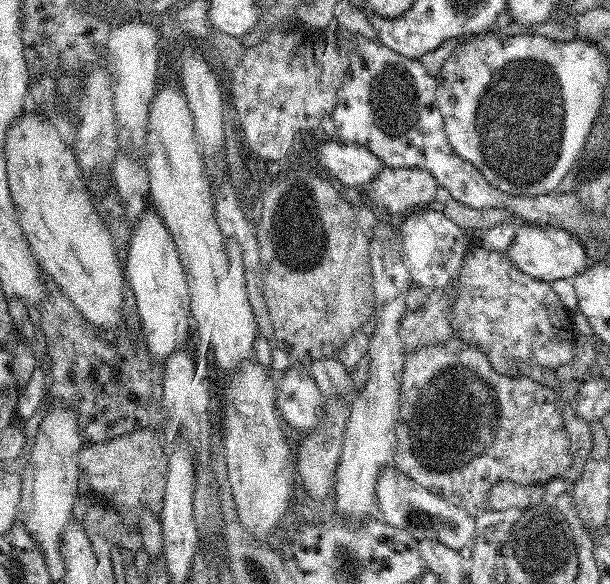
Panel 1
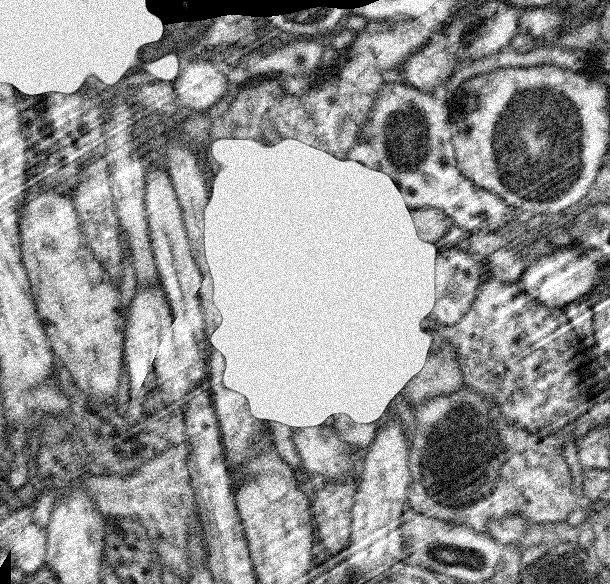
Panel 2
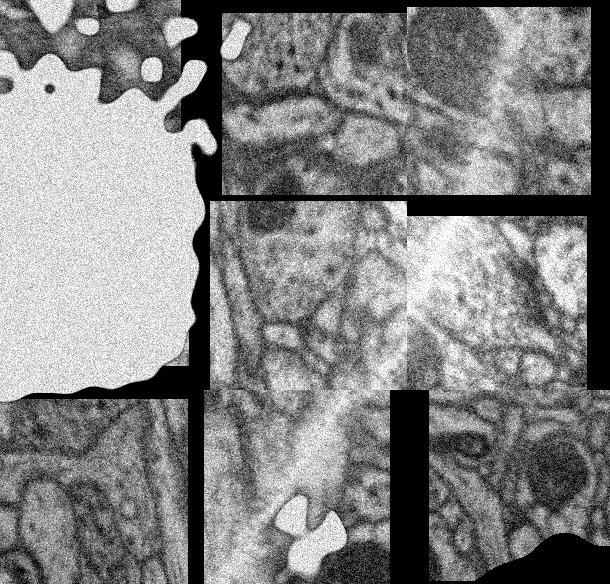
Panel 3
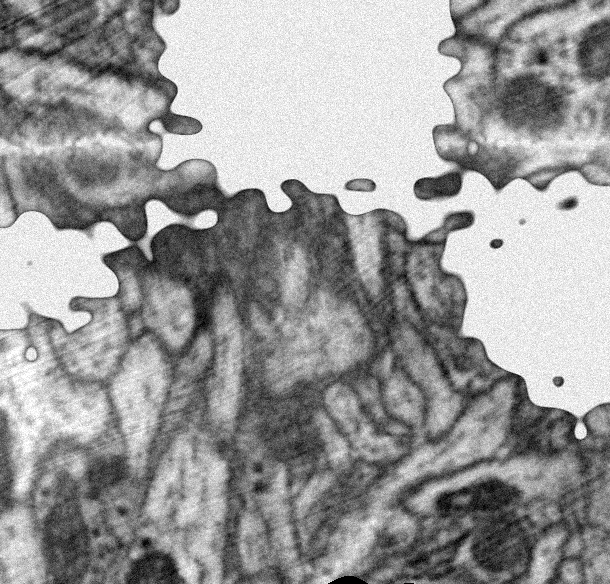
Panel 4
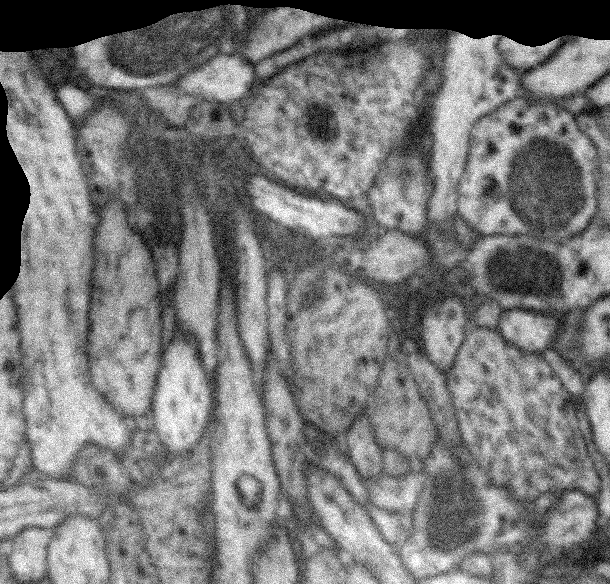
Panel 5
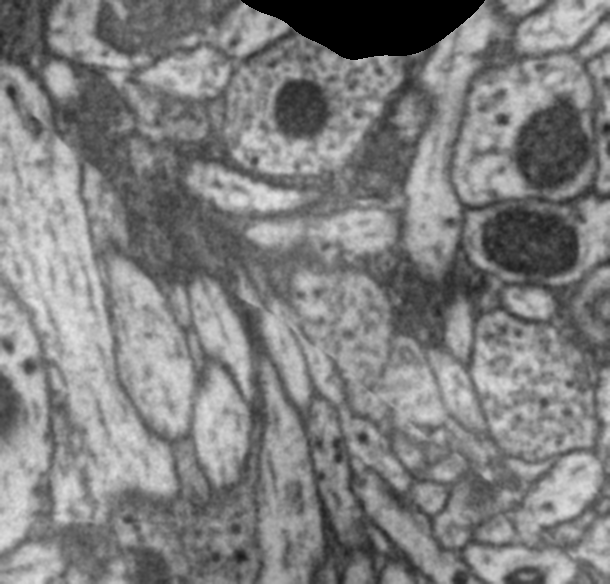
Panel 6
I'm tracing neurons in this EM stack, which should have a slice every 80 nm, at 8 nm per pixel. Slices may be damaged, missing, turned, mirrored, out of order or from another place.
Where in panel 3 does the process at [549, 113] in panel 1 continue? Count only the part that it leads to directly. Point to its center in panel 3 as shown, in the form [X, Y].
[444, 39]

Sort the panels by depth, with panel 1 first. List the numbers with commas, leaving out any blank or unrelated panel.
1, 2, 3, 5, 6, 4

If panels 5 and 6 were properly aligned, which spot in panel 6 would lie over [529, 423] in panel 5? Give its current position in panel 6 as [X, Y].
[544, 387]

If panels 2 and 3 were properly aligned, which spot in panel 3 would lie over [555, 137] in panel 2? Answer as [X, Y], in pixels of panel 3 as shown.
[472, 49]

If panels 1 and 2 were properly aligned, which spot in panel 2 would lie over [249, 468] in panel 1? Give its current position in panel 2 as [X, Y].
[266, 512]

